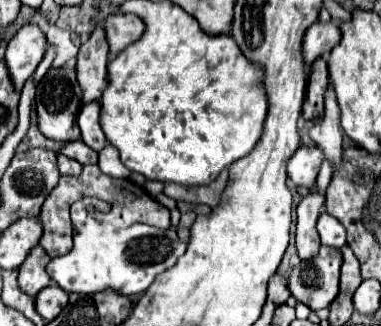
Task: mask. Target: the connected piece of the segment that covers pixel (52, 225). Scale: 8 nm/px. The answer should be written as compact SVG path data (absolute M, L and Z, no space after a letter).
M85 165L81 175L61 177L57 187L49 193L49 197L45 199L45 203L41 207L39 219L43 223L43 237L41 237L39 245L45 249L45 253L51 259L67 255L73 249L73 225L69 219L69 207L71 207L71 203L75 203L81 197L97 197L97 199L107 201L111 205L111 211L109 211L111 221L119 227L127 227L133 223L147 223L147 225L155 225L159 229L167 229L171 225L169 209L159 205L143 187L139 187L131 179L109 177L109 175L101 173L101 169L97 165Z

